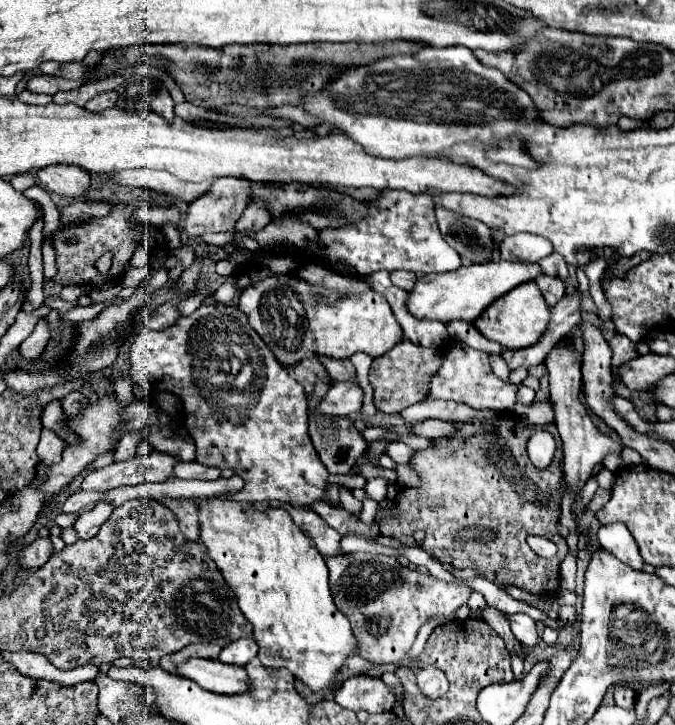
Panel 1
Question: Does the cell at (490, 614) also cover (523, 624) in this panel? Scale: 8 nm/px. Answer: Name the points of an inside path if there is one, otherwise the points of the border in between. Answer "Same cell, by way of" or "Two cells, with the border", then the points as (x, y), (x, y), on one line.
Two cells, with the border (508, 614), (510, 619), (511, 631), (513, 632), (513, 635), (516, 637), (516, 640), (526, 650)

